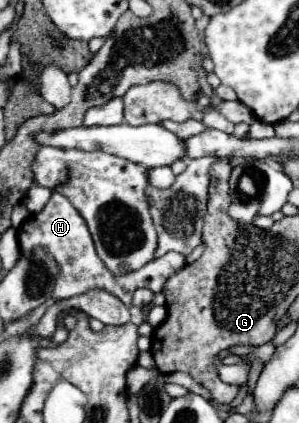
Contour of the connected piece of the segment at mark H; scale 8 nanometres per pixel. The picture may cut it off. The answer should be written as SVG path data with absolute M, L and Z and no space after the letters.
M53 191L51 199L47 201L47 205L39 213L31 215L19 227L17 237L19 237L21 253L31 253L37 245L41 245L41 247L49 249L49 253L61 265L61 273L59 273L55 289L53 289L53 297L55 299L69 299L69 297L75 297L79 293L85 293L87 289L103 287L109 293L113 293L115 297L119 297L125 305L131 305L131 295L133 295L135 289L147 287L153 293L159 293L163 289L165 281L185 265L185 257L183 255L179 255L179 253L167 253L167 255L163 255L159 259L153 259L149 265L141 267L139 271L125 273L125 275L119 275L119 277L113 275L113 273L109 273L109 269L105 269L103 261L95 253L93 239L91 239L91 233L87 229L85 219L71 205L71 201L65 195L57 193L57 191Z

